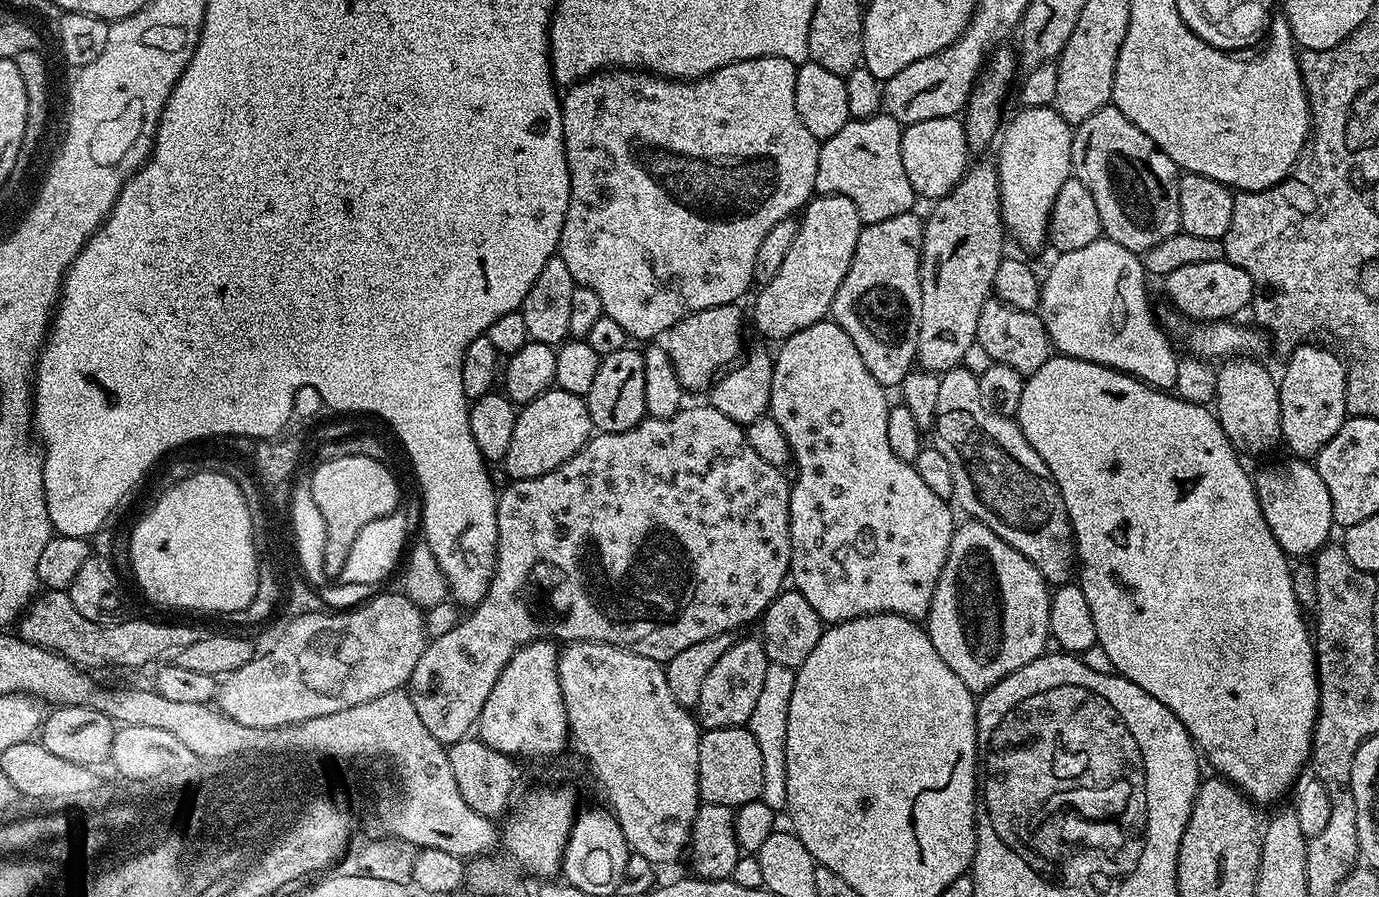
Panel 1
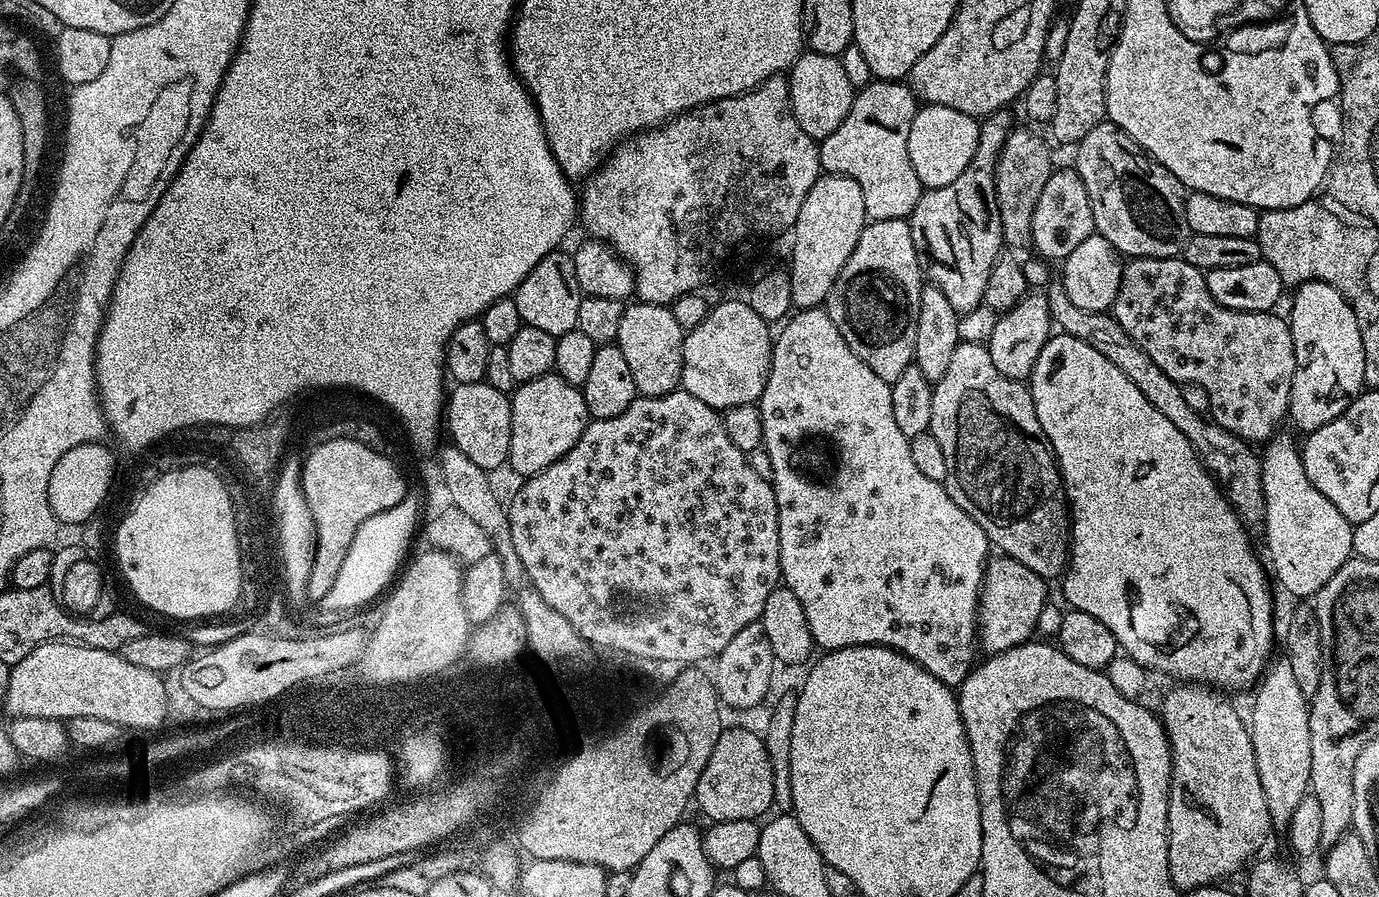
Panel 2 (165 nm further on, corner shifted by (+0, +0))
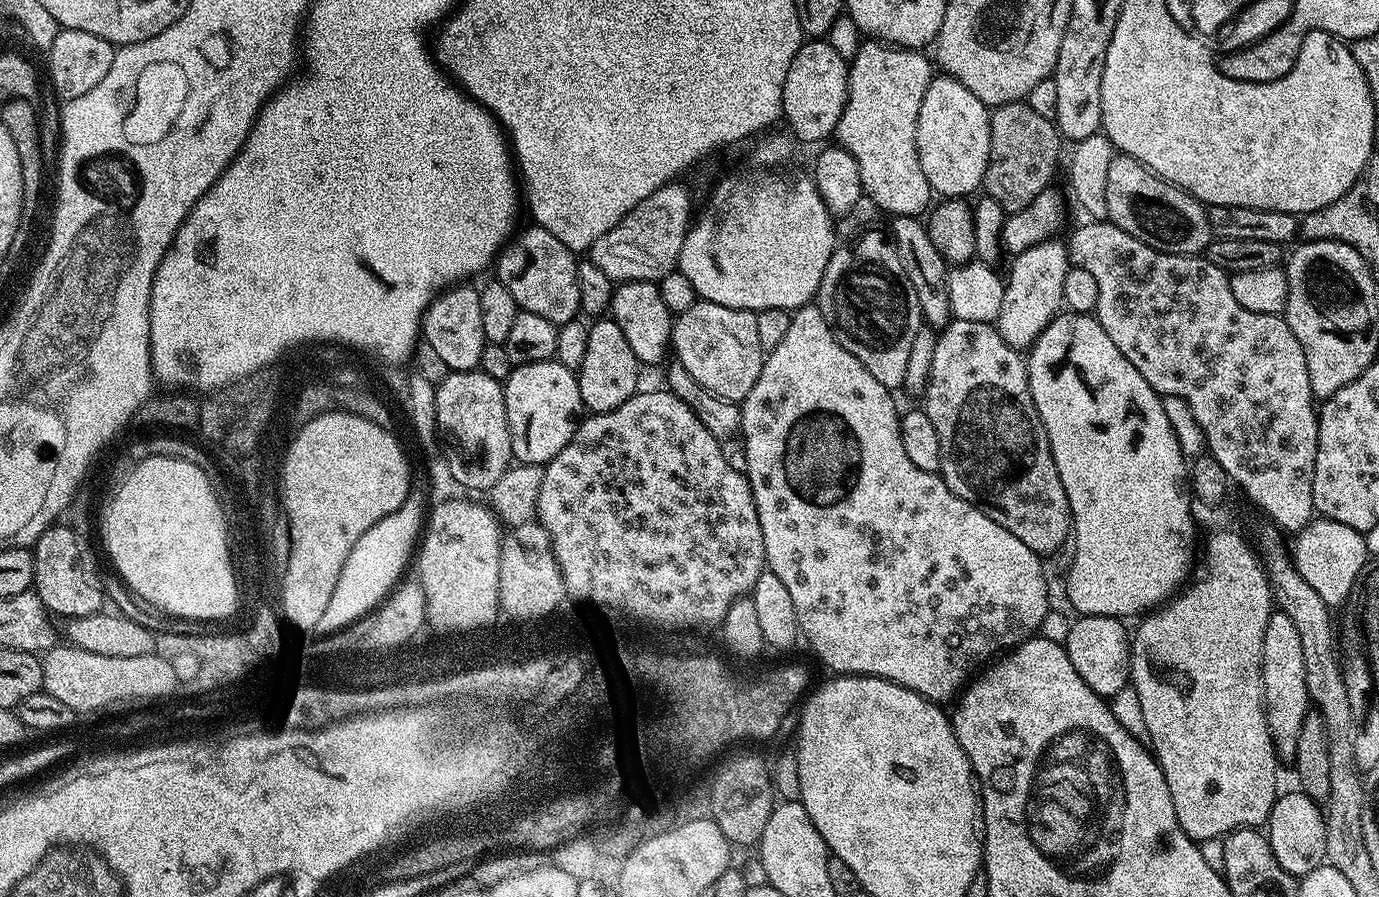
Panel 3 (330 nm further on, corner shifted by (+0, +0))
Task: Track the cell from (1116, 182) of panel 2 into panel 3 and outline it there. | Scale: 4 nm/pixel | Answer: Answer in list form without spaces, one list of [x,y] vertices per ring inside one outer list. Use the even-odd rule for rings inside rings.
[[[1123,154],[1114,156],[1107,171],[1106,210],[1108,219],[1118,230],[1126,230],[1138,242],[1146,242],[1146,246],[1154,246],[1154,250],[1166,254],[1200,256],[1214,239],[1205,205]]]

